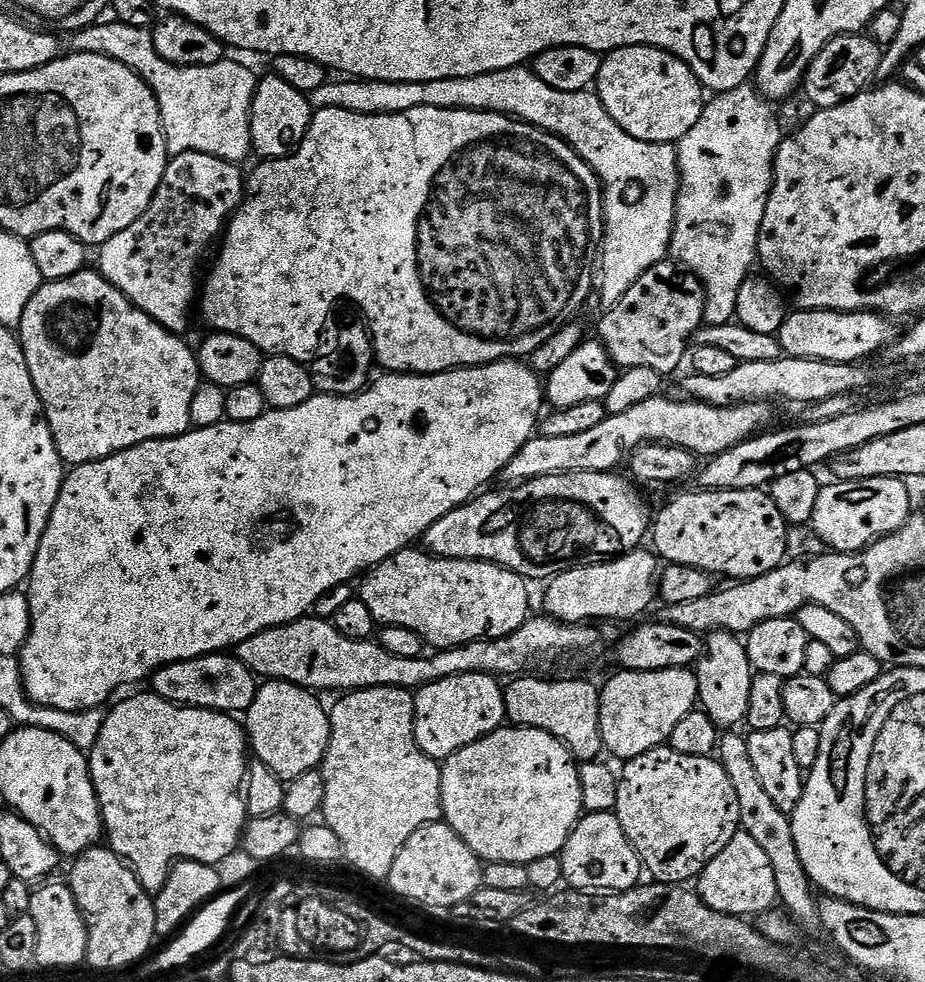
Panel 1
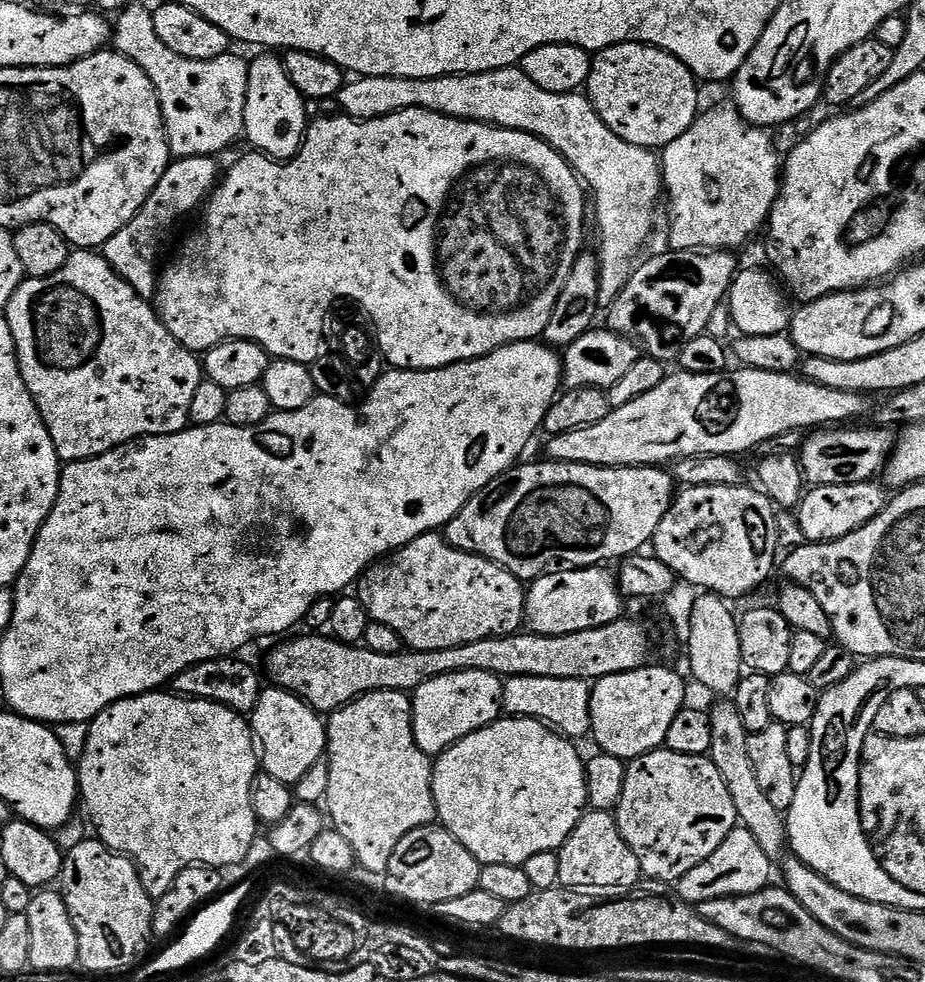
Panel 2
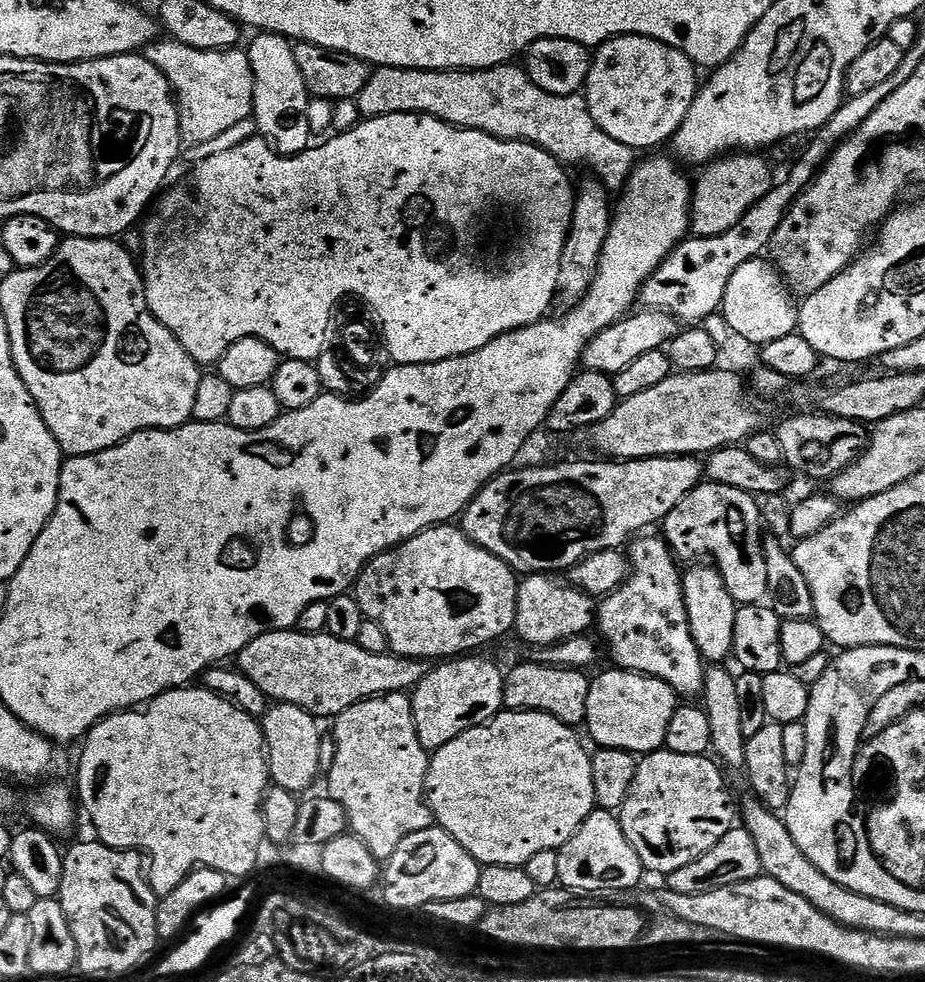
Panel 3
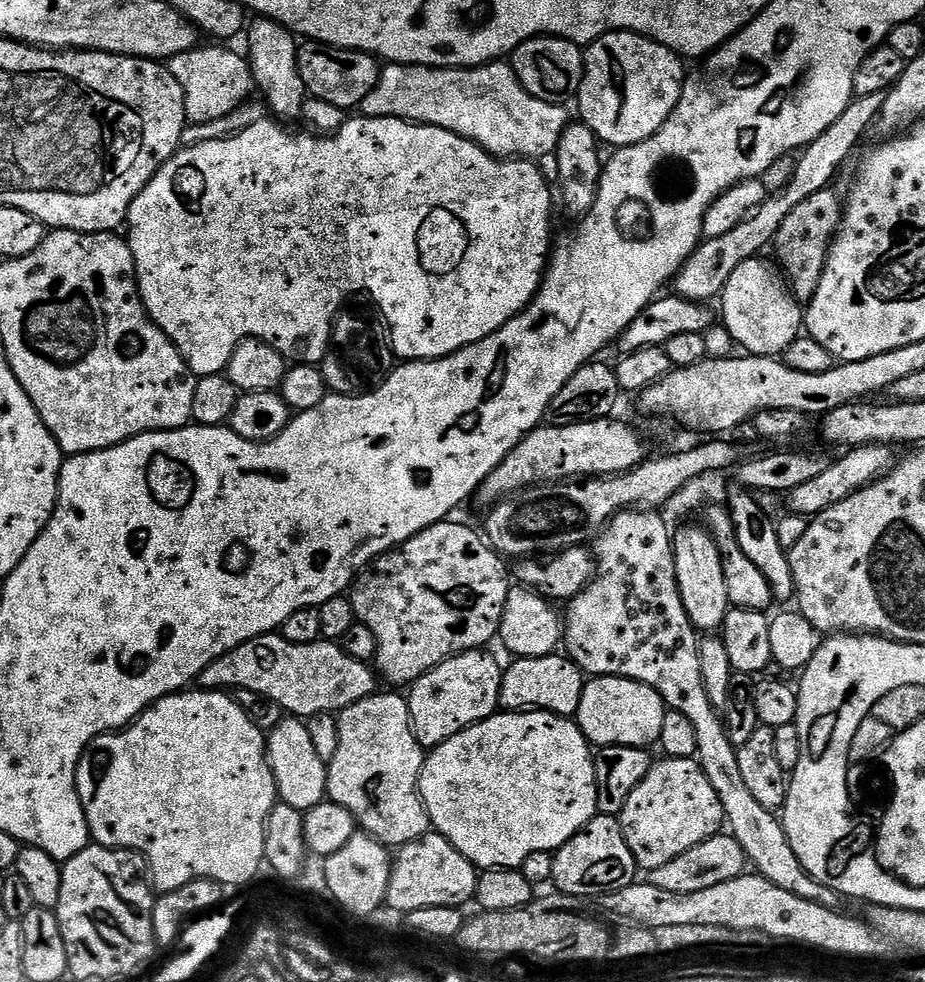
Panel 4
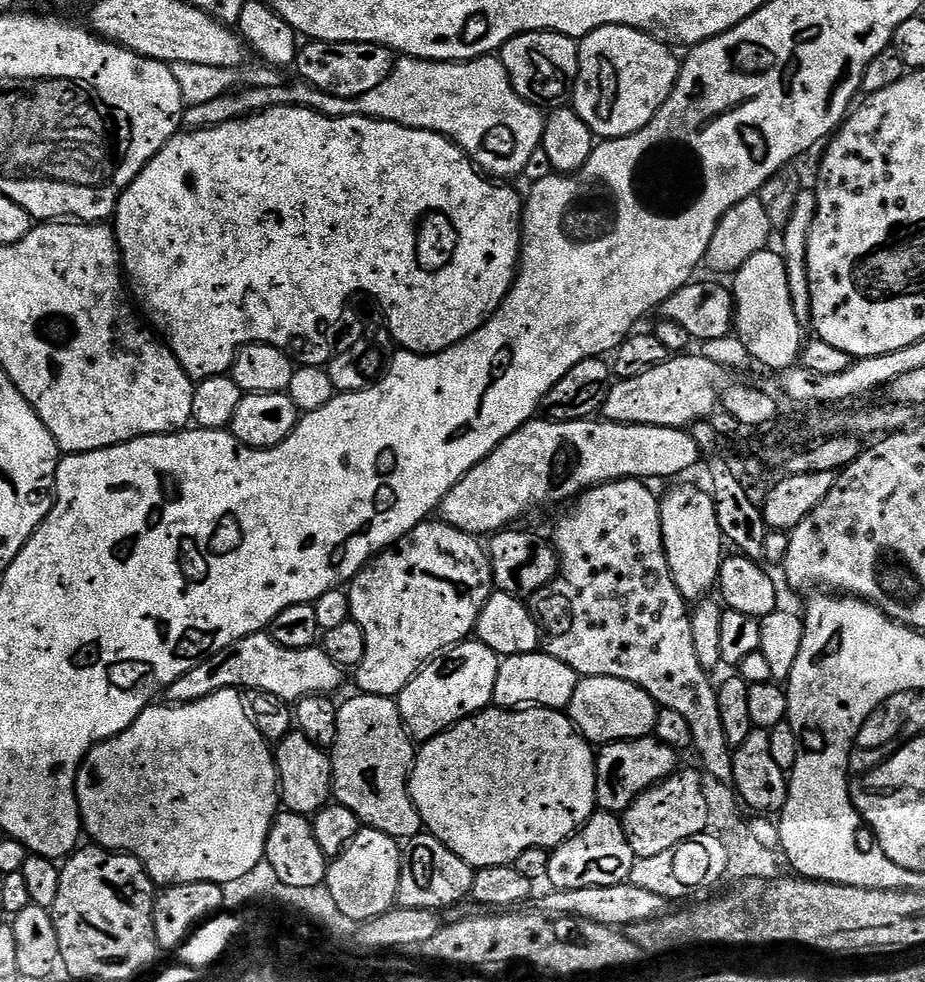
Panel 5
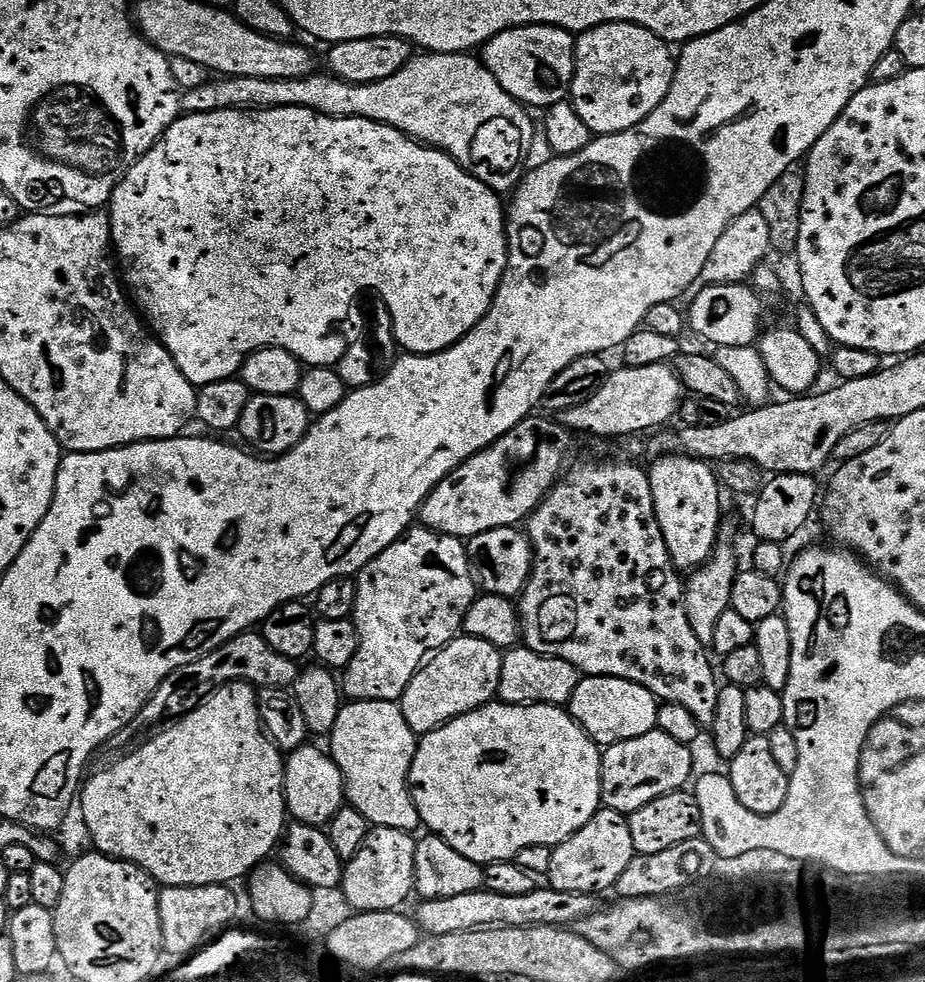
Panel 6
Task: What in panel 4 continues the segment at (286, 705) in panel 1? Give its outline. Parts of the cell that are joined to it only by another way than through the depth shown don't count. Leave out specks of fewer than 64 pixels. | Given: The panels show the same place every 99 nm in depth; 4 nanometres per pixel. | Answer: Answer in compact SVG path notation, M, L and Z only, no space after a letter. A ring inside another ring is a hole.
M282 718L267 733L268 765L276 779L276 794L283 803L305 813L318 806L328 794L328 766L314 750L307 723L300 718Z

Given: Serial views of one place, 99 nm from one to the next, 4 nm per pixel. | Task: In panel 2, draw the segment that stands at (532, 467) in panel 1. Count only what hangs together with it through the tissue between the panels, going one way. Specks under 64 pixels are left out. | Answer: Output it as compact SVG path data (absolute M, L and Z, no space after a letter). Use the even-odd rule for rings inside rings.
M743 366L737 369L737 372L725 370L718 374L690 374L676 370L673 376L672 373L665 375L662 386L642 394L642 398L634 398L634 402L626 406L609 410L602 422L551 437L547 441L547 459L560 464L589 464L599 468L638 468L664 466L694 454L740 458L743 452L767 440L779 441L787 432L803 433L804 428L819 430L825 426L844 426L856 422L859 416L868 412L869 397L862 392L830 390L830 386L818 386L813 380L787 372L767 372Z

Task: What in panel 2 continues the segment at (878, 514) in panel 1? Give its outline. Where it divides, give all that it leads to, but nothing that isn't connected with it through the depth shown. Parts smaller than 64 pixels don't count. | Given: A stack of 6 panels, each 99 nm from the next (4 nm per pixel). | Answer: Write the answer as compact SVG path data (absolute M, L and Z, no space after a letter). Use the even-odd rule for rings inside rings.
M875 481L848 483L842 486L815 485L802 496L796 515L807 543L828 543L845 537L866 522L872 521L887 501L887 491Z

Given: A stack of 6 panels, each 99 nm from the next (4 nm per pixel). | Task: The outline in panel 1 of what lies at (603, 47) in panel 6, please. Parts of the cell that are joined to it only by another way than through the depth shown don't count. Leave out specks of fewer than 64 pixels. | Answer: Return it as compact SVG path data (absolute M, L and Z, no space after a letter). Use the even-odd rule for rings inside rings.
M645 44L607 53L601 59L594 91L610 118L614 118L630 138L655 144L676 144L690 134L694 122L702 118L706 103L706 89L686 62Z

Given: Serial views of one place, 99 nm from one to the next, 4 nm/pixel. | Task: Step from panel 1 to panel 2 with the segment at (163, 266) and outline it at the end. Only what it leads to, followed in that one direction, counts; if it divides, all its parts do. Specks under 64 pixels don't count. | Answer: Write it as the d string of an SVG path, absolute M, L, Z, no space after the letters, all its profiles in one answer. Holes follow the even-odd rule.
M182 156L173 159L168 169L158 178L158 186L150 190L150 198L110 238L103 246L102 254L110 262L110 266L123 280L130 282L138 295L145 298L155 297L162 271L160 255L164 252L164 243L172 236L172 231L183 222L187 216L201 211L207 204L212 191L222 176L222 168L216 165L217 161L210 156ZM160 264L160 265L159 265Z

